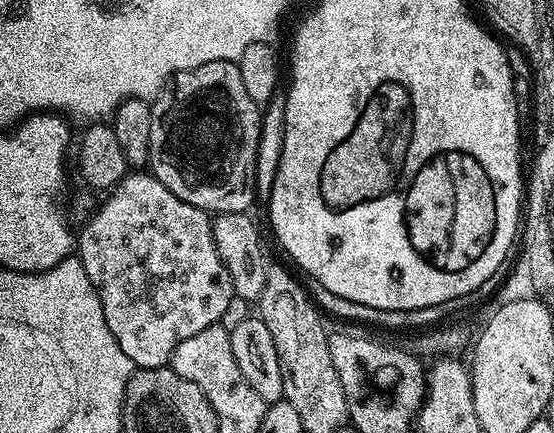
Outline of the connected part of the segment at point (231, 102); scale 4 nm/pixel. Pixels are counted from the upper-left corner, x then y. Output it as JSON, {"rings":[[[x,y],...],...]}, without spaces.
{"rings":[[[229,59],[220,61],[208,61],[208,65],[200,65],[196,69],[184,69],[177,71],[170,76],[170,82],[163,87],[158,98],[152,103],[152,137],[150,138],[150,162],[149,170],[158,178],[160,185],[168,189],[168,193],[176,193],[180,201],[188,201],[188,205],[198,207],[207,213],[236,213],[237,211],[249,212],[250,206],[255,206],[254,182],[256,181],[256,157],[258,156],[258,146],[260,145],[260,129],[262,128],[262,111],[252,97],[248,97],[244,90],[244,80],[240,78],[240,69],[237,62]]]}

